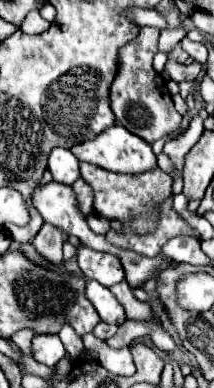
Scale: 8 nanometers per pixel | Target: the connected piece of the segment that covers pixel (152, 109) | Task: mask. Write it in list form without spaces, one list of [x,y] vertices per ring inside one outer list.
[[[141,28],[139,36],[119,50],[119,72],[111,84],[111,110],[117,122],[149,144],[173,134],[181,126],[181,114],[173,106],[167,92],[167,82],[151,66],[157,52],[157,38],[157,28]]]

